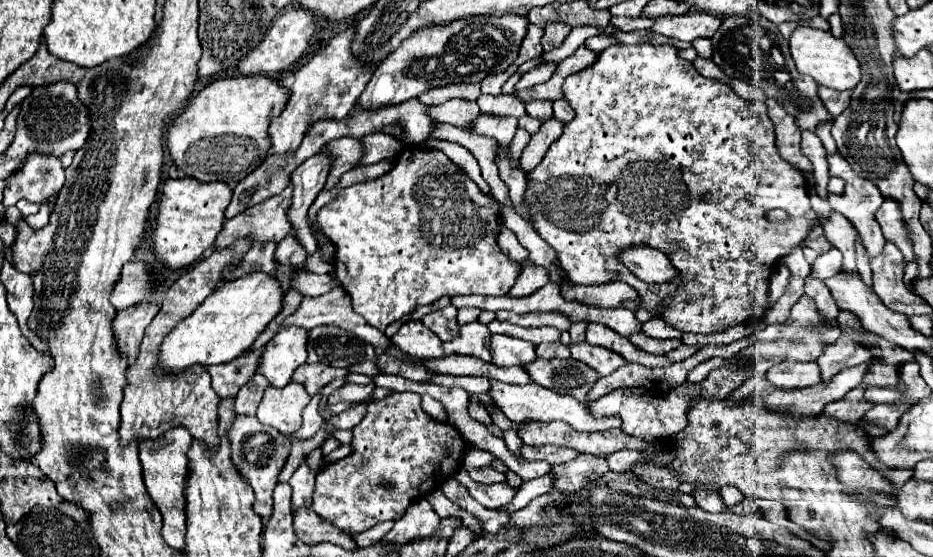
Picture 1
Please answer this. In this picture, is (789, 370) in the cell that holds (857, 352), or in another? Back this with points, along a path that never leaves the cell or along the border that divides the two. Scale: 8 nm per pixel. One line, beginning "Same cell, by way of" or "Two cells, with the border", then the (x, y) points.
Two cells, with the border (816, 360), (816, 363), (818, 363), (818, 365), (820, 366), (823, 382)

